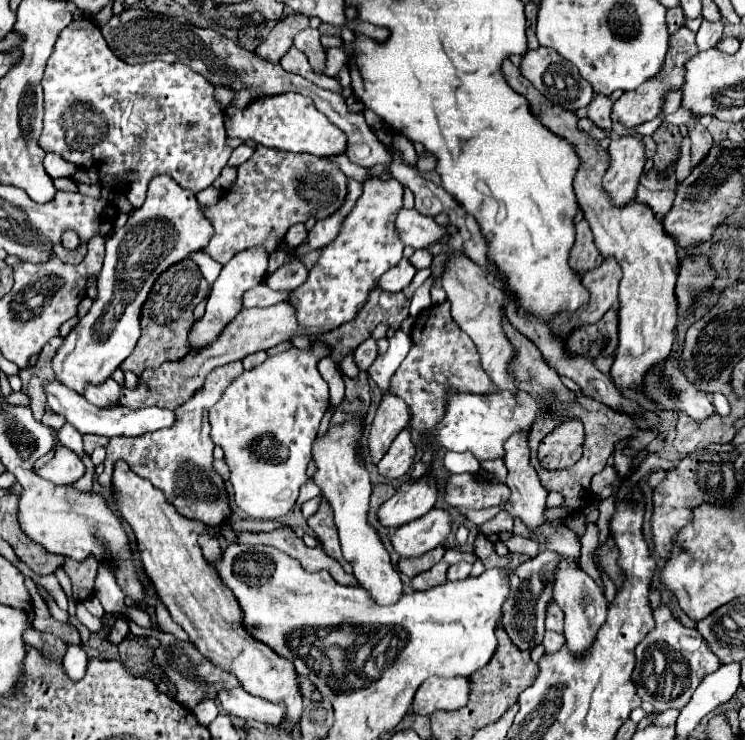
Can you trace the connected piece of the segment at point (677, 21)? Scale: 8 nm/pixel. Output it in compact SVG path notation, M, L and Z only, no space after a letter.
M676 7L676 9L670 9L670 11L666 13L668 33L670 33L670 35L674 35L674 33L676 33L676 29L680 29L680 27L682 27L682 21L684 21L682 9L680 9L680 7Z

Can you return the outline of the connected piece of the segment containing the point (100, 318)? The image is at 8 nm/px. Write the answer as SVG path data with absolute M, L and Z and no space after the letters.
M168 175L150 181L144 205L134 209L128 217L122 229L114 229L106 237L106 257L96 281L98 297L92 309L64 337L52 359L56 381L80 395L84 395L90 385L104 383L134 351L140 337L140 307L156 277L168 269L168 265L182 261L192 251L200 251L212 237L212 225L202 215L194 193L182 189Z

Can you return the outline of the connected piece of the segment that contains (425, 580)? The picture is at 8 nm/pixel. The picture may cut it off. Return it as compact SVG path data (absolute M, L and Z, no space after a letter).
M440 561L436 563L432 569L416 575L412 579L412 587L416 591L424 591L424 589L430 589L434 585L440 585L440 583L446 583L446 569L448 569L448 563L446 561Z

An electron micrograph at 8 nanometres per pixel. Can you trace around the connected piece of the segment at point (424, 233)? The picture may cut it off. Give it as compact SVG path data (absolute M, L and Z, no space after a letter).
M400 209L396 213L396 231L404 245L410 245L414 249L426 249L428 245L444 239L446 233L454 233L454 227L442 229L434 223L432 217L426 217L418 213L416 209Z

